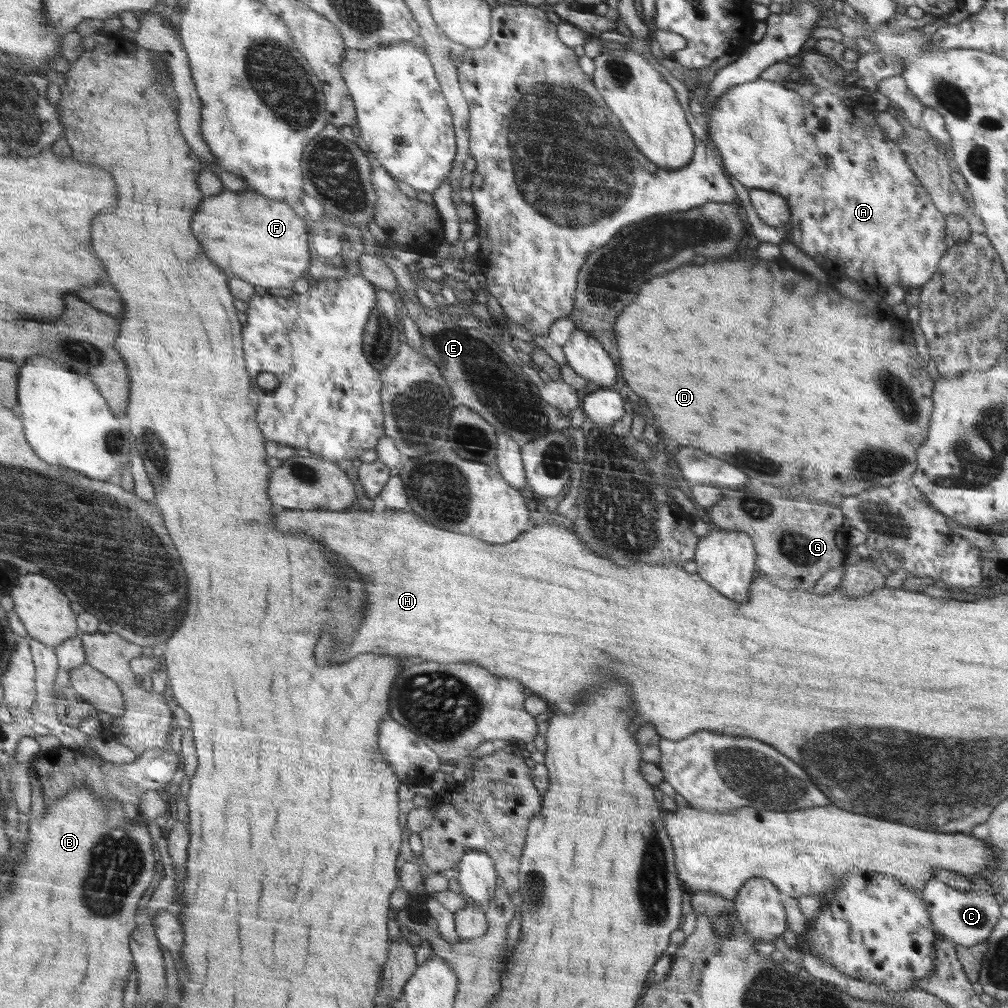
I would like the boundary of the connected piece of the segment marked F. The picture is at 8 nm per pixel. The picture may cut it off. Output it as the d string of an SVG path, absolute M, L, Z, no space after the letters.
M223 191L219 195L208 197L200 206L200 218L196 218L196 236L204 242L206 254L228 270L234 278L244 278L252 284L264 286L266 289L291 287L292 282L302 278L311 262L311 251L308 246L308 232L302 218L298 218L290 204L280 200L270 200L254 191Z

